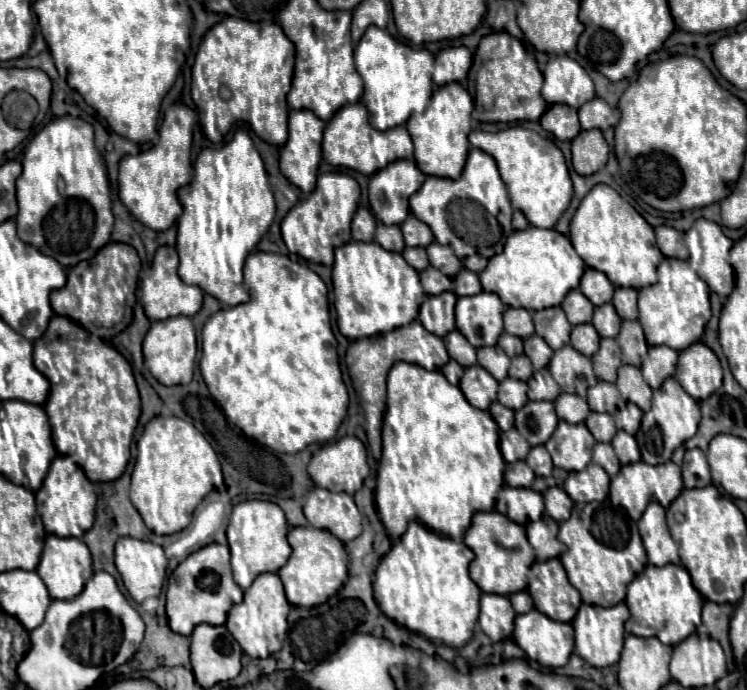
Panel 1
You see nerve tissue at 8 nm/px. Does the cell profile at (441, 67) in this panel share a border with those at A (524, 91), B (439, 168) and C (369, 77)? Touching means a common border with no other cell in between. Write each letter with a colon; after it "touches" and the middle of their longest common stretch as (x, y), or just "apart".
A: touches (470, 68)
B: touches (448, 82)
C: touches (431, 72)

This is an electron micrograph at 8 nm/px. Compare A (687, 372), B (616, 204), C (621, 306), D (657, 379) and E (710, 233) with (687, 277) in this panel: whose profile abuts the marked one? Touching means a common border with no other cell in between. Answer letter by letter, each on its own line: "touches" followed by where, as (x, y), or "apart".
A: touches (690, 345)
B: touches (656, 278)
C: touches (637, 305)
D: touches (664, 345)
E: touches (699, 276)

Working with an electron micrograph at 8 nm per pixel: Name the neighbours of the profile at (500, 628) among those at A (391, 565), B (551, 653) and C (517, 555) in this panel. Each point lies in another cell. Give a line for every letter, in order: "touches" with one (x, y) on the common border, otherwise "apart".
A: touches (479, 610)
B: touches (513, 627)
C: touches (495, 593)

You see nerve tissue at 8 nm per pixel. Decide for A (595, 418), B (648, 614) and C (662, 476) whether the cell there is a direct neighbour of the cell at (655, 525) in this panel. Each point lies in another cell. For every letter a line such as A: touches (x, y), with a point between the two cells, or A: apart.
A: apart
B: touches (662, 565)
C: touches (648, 504)

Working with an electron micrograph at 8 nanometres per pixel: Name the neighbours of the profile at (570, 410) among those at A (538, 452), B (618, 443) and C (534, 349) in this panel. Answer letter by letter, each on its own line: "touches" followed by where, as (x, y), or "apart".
A: apart
B: apart
C: apart

